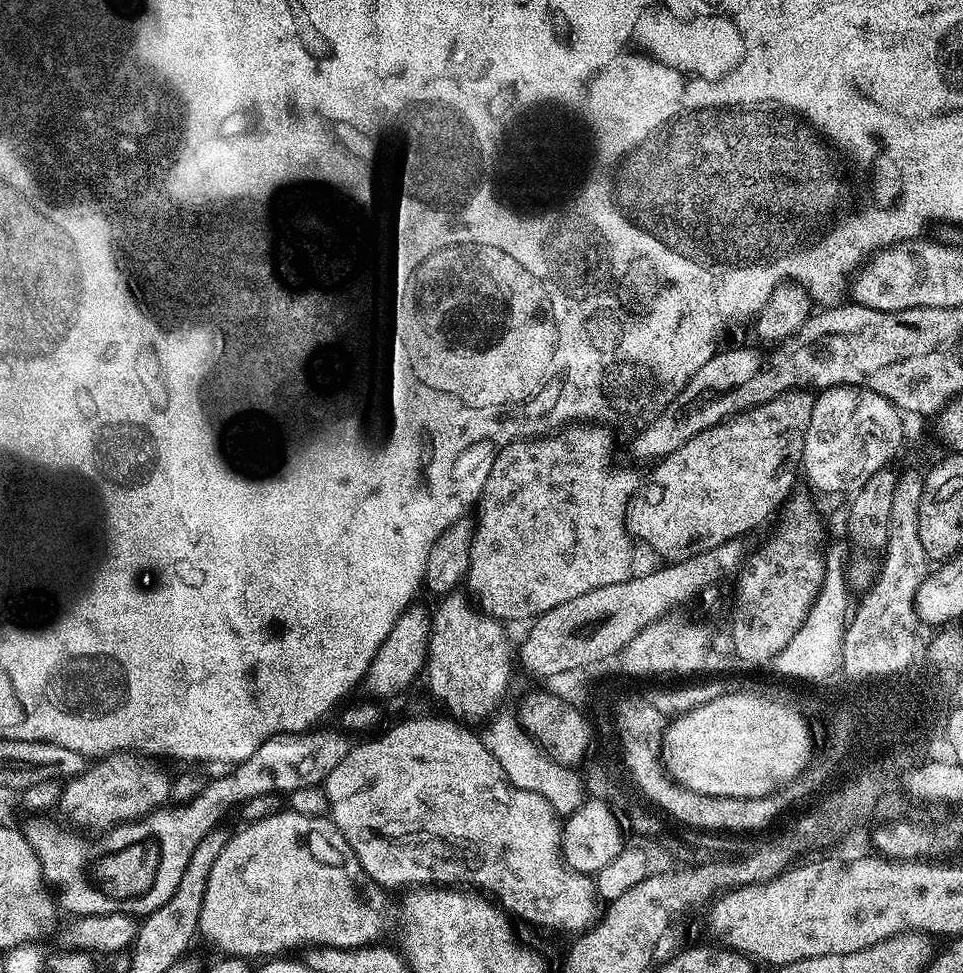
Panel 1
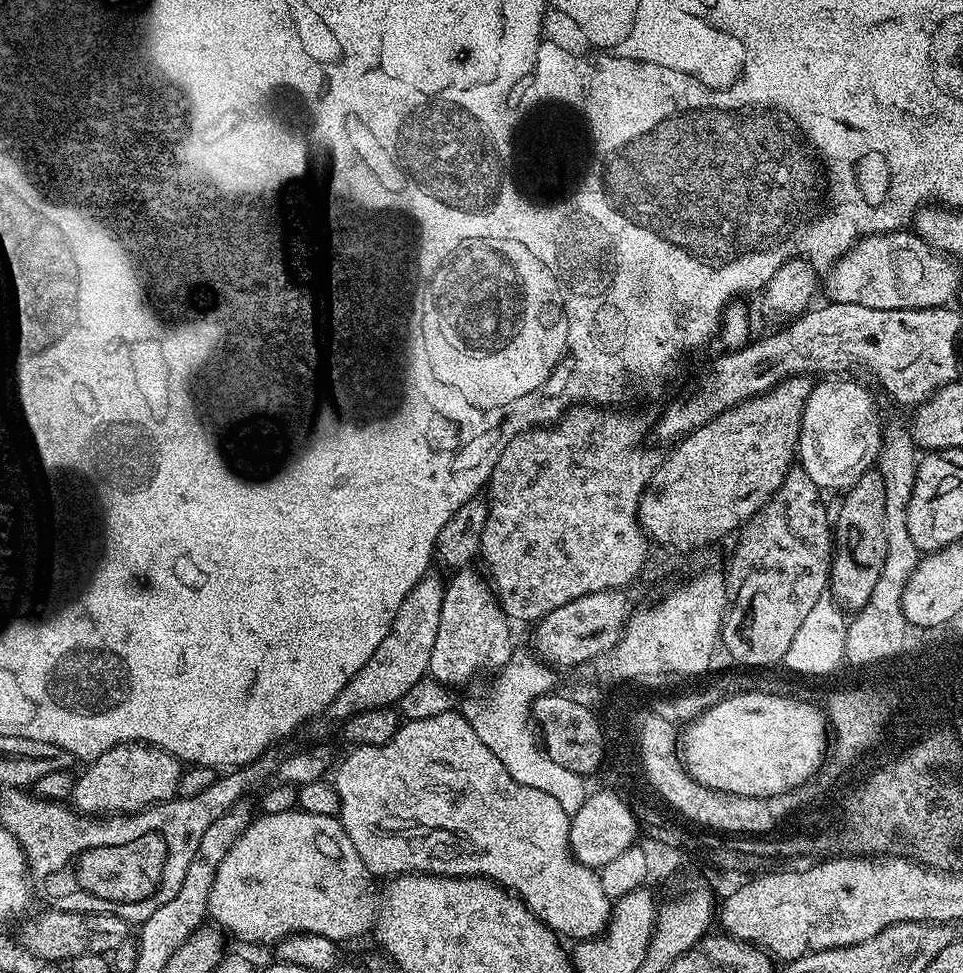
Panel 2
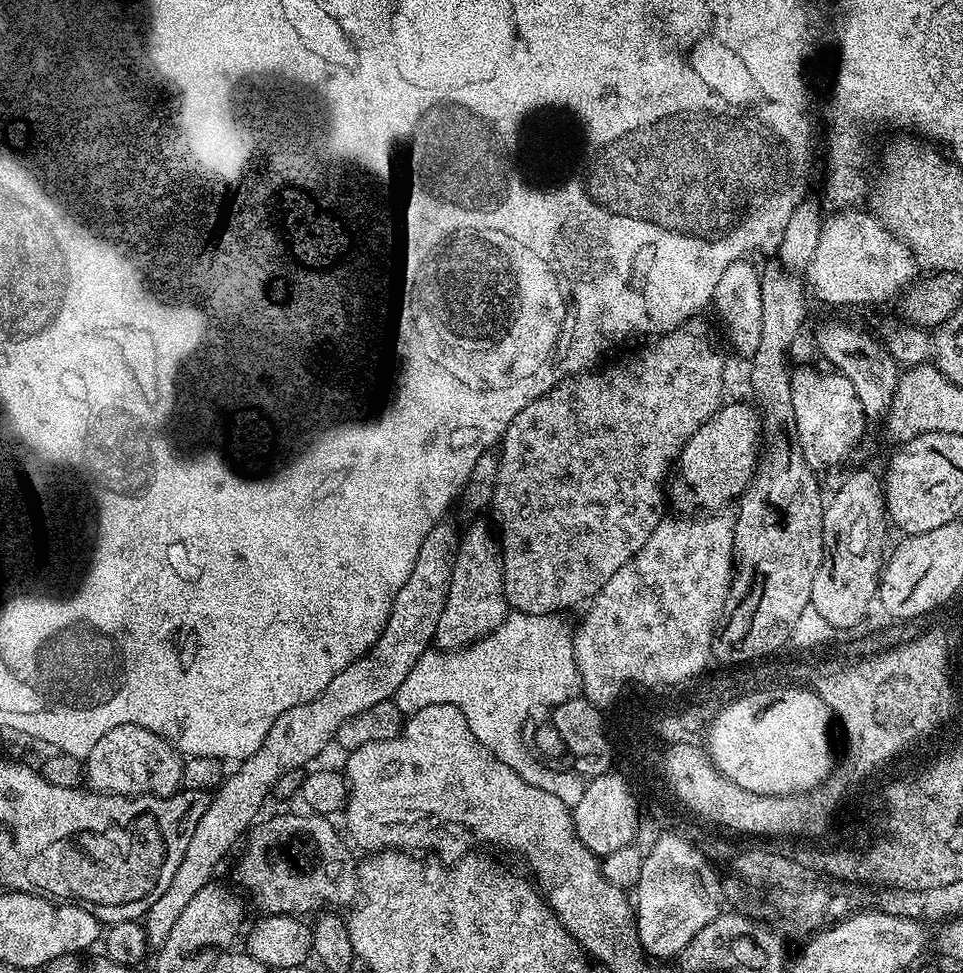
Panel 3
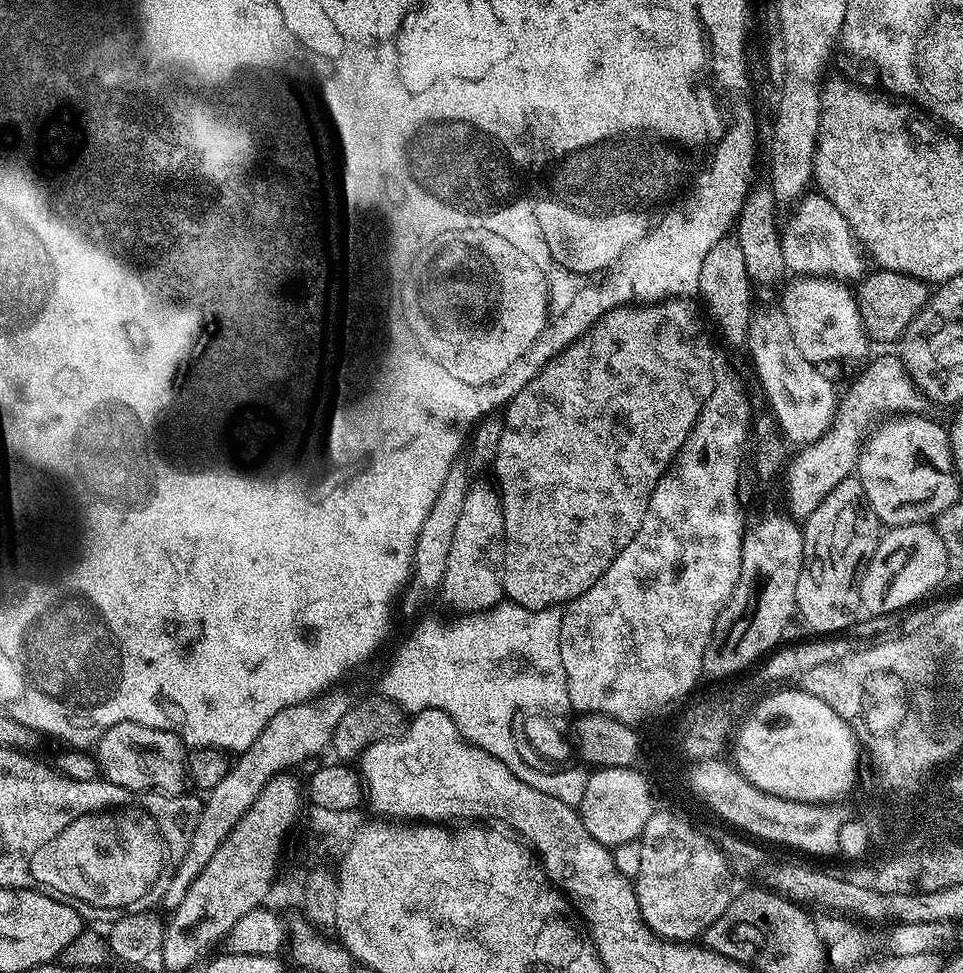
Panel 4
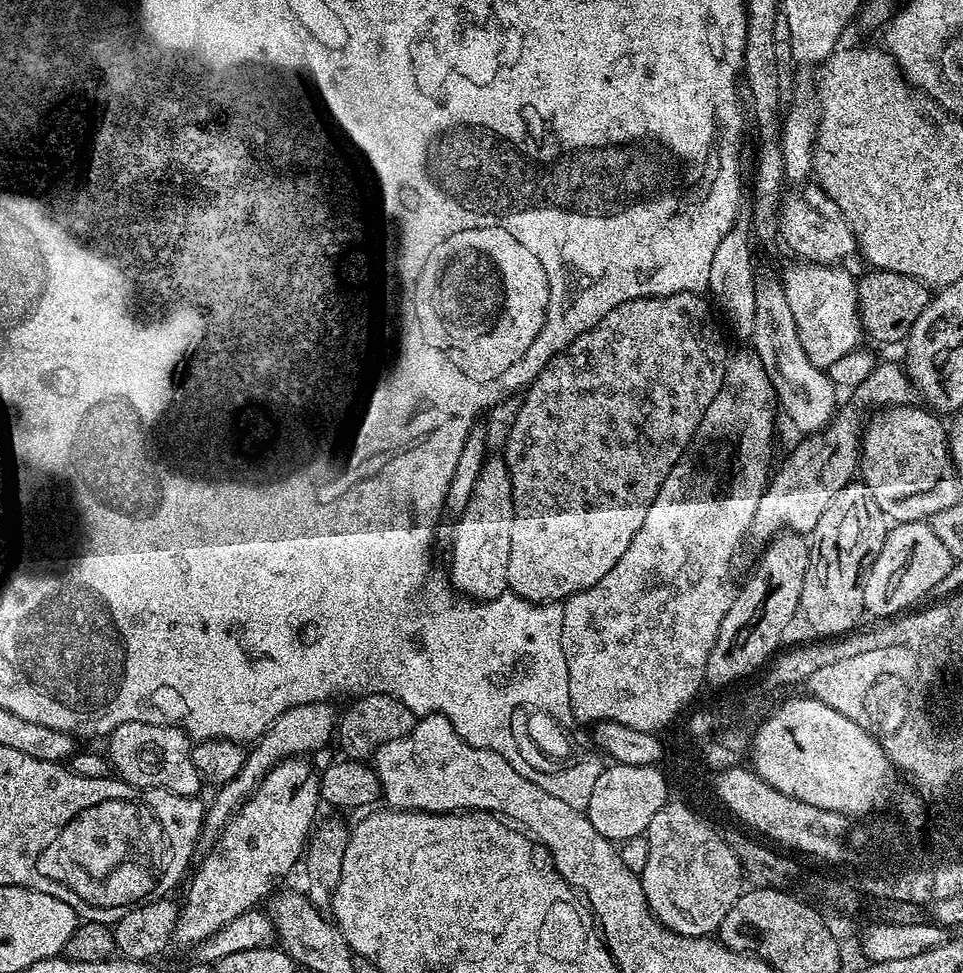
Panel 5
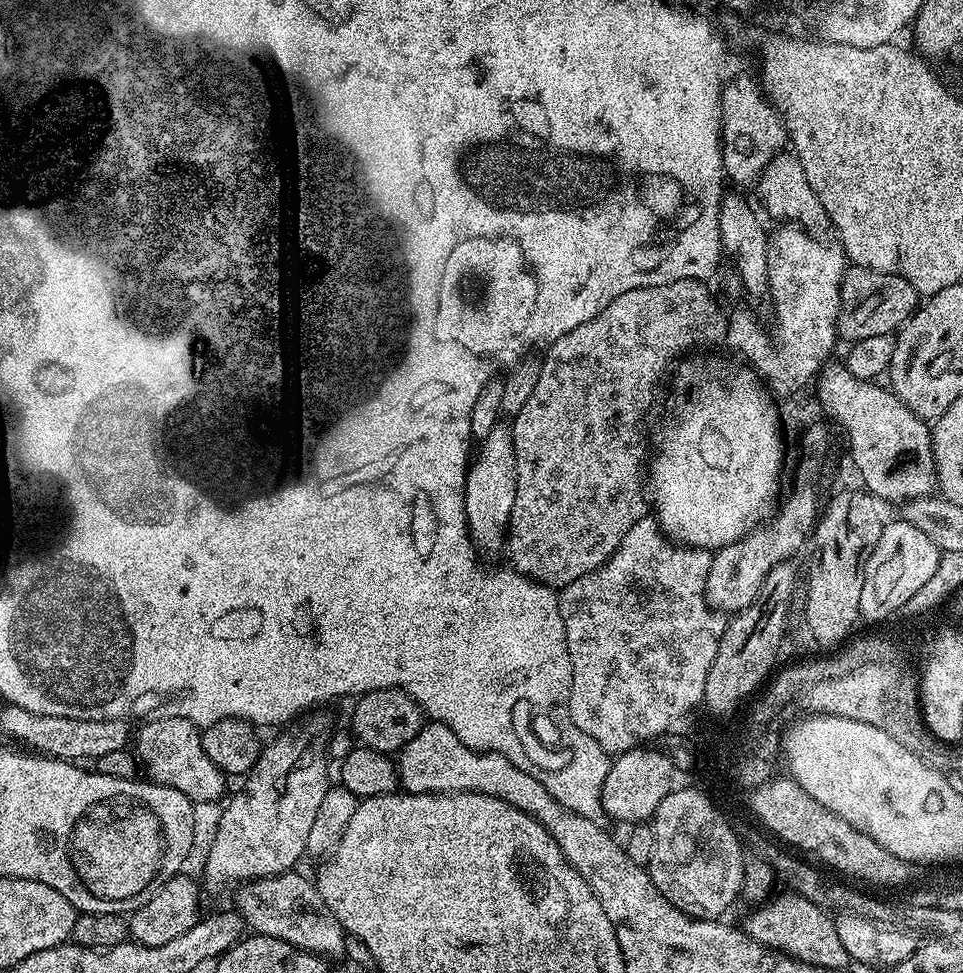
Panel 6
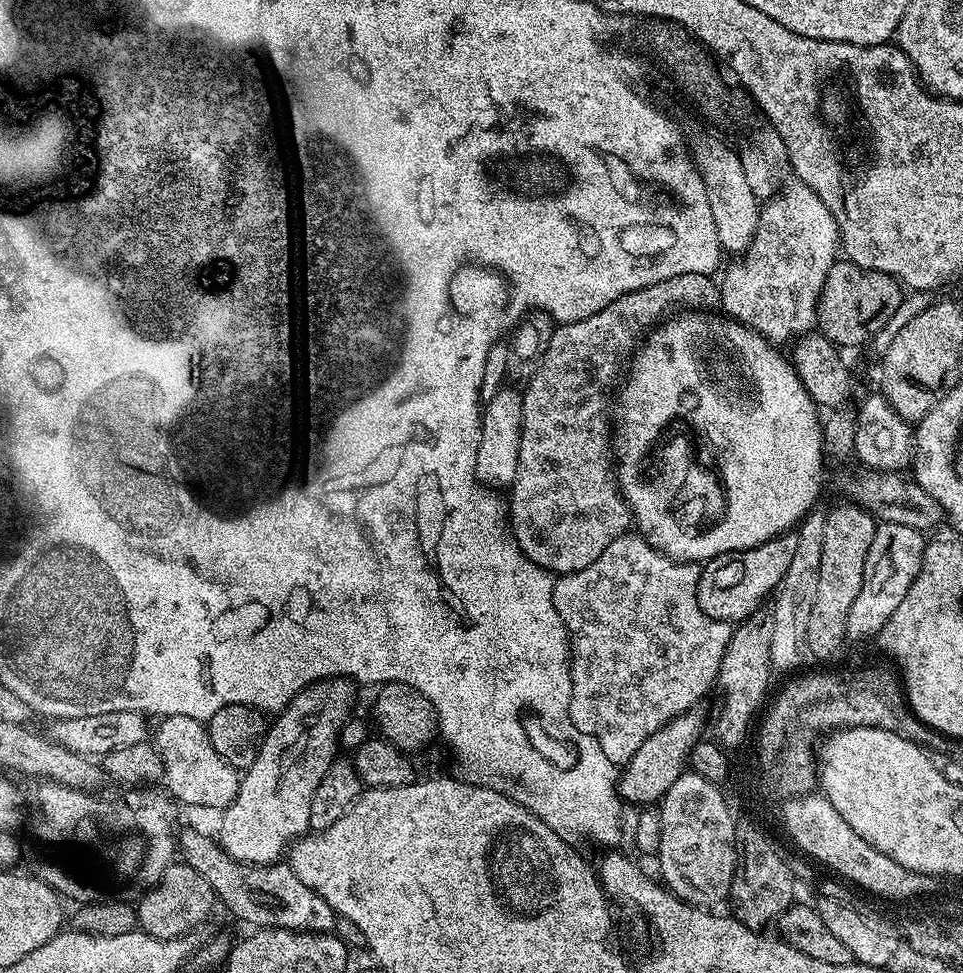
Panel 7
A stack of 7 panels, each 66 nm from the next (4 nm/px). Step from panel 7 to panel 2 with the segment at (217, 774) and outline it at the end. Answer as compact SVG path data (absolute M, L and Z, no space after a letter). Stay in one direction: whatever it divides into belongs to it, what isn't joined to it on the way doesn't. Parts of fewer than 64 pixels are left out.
M125 742L115 744L85 768L88 769L81 776L75 777L76 785L70 797L76 811L81 814L127 814L173 799L182 764L166 750L152 744Z

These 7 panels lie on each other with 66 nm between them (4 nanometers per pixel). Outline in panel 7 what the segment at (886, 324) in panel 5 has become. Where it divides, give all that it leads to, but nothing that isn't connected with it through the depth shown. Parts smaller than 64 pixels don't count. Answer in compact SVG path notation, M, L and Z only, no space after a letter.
M847 258L837 259L828 271L820 304L816 308L819 331L841 350L867 345L872 336L890 321L905 295L901 281L895 276L863 268Z

